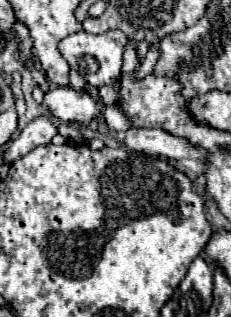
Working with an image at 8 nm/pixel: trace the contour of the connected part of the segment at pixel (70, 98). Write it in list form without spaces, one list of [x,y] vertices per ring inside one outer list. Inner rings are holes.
[[[70,86],[52,88],[44,96],[44,104],[56,118],[64,122],[90,124],[102,114],[102,102],[98,96],[92,96],[90,92],[78,92]]]

